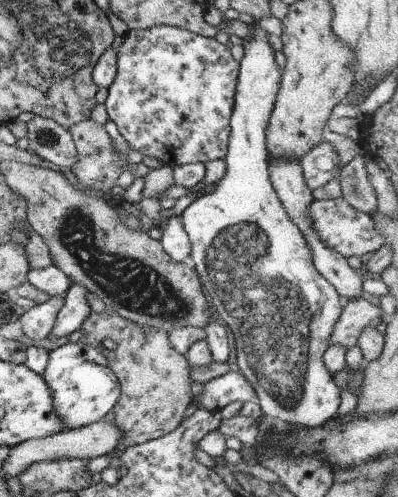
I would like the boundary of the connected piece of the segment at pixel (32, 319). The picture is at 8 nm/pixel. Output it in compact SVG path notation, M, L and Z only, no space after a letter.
M58 295L23 312L16 318L20 322L22 333L32 341L46 339L54 327L56 314L63 303L64 297Z

